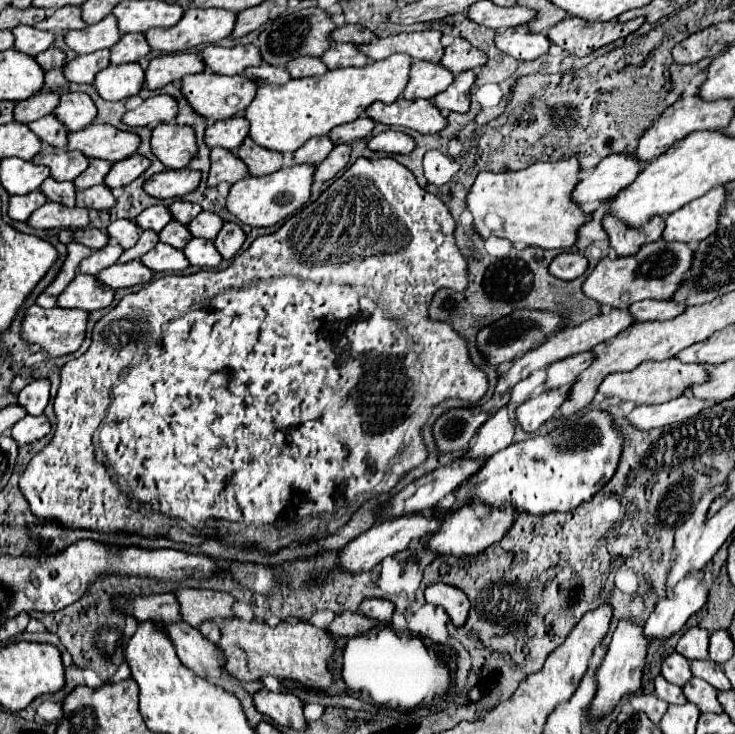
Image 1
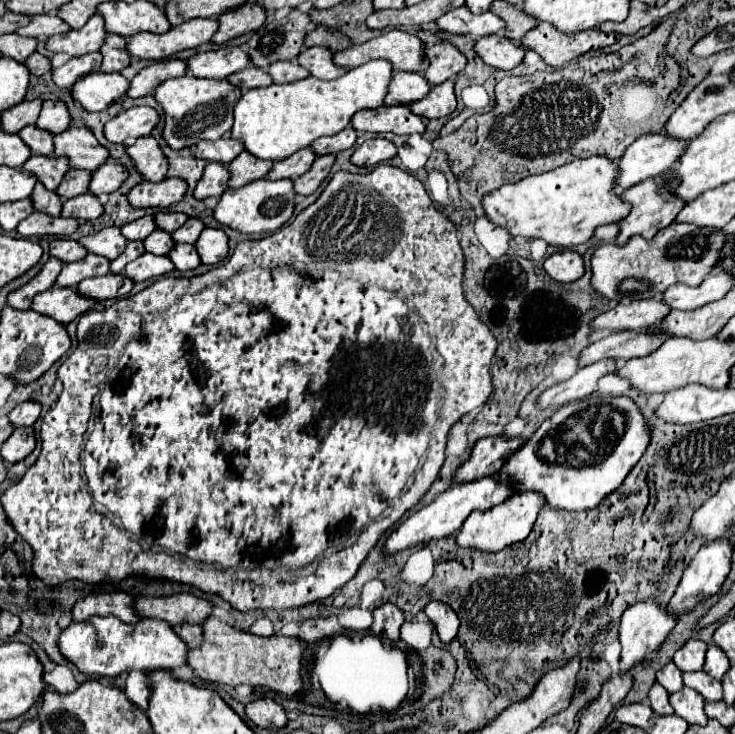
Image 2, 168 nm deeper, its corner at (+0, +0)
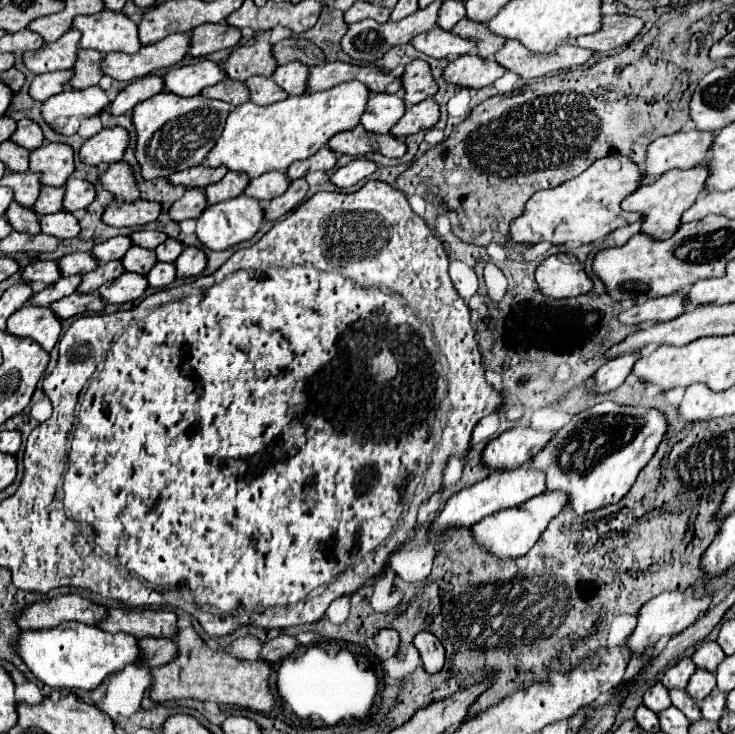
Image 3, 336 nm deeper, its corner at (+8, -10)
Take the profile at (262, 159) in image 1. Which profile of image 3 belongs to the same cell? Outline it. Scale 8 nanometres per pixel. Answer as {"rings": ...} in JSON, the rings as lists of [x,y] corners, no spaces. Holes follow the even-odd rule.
{"rings":[[[228,172],[218,184],[210,184],[210,188],[204,190],[208,206],[240,196],[248,186],[248,182],[250,182],[250,176],[242,176],[242,172]]]}

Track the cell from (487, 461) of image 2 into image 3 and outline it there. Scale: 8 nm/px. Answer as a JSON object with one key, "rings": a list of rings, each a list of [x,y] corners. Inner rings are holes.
{"rings":[[[512,428],[488,442],[488,446],[484,448],[482,460],[492,470],[518,468],[524,462],[532,460],[534,454],[540,452],[552,438],[554,438],[554,432],[540,432],[532,428]]]}

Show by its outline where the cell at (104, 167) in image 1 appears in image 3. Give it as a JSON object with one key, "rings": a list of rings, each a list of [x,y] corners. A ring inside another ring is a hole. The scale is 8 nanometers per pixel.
{"rings":[[[42,186],[38,200],[34,202],[32,210],[36,214],[54,214],[58,210],[62,210],[62,188],[46,188]]]}

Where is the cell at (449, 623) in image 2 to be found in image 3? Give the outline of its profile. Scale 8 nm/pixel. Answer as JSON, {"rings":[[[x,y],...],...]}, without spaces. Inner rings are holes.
{"rings":[[[420,632],[416,638],[414,638],[414,646],[418,648],[420,652],[420,658],[422,658],[422,666],[428,674],[436,674],[442,670],[444,666],[444,646],[440,644],[440,640],[430,634],[430,632]]]}

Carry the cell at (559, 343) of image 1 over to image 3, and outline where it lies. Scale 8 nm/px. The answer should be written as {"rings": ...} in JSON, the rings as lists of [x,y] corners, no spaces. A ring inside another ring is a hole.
{"rings":[[[674,292],[668,296],[652,298],[640,306],[634,306],[620,314],[622,324],[644,324],[644,322],[666,322],[674,320],[674,316],[680,316],[686,310],[686,294]]]}

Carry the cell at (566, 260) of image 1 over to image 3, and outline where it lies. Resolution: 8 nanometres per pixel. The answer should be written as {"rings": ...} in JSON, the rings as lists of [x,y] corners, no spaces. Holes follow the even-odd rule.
{"rings":[[[552,254],[544,258],[536,268],[536,282],[546,296],[556,300],[588,294],[594,286],[576,256],[568,254]]]}

